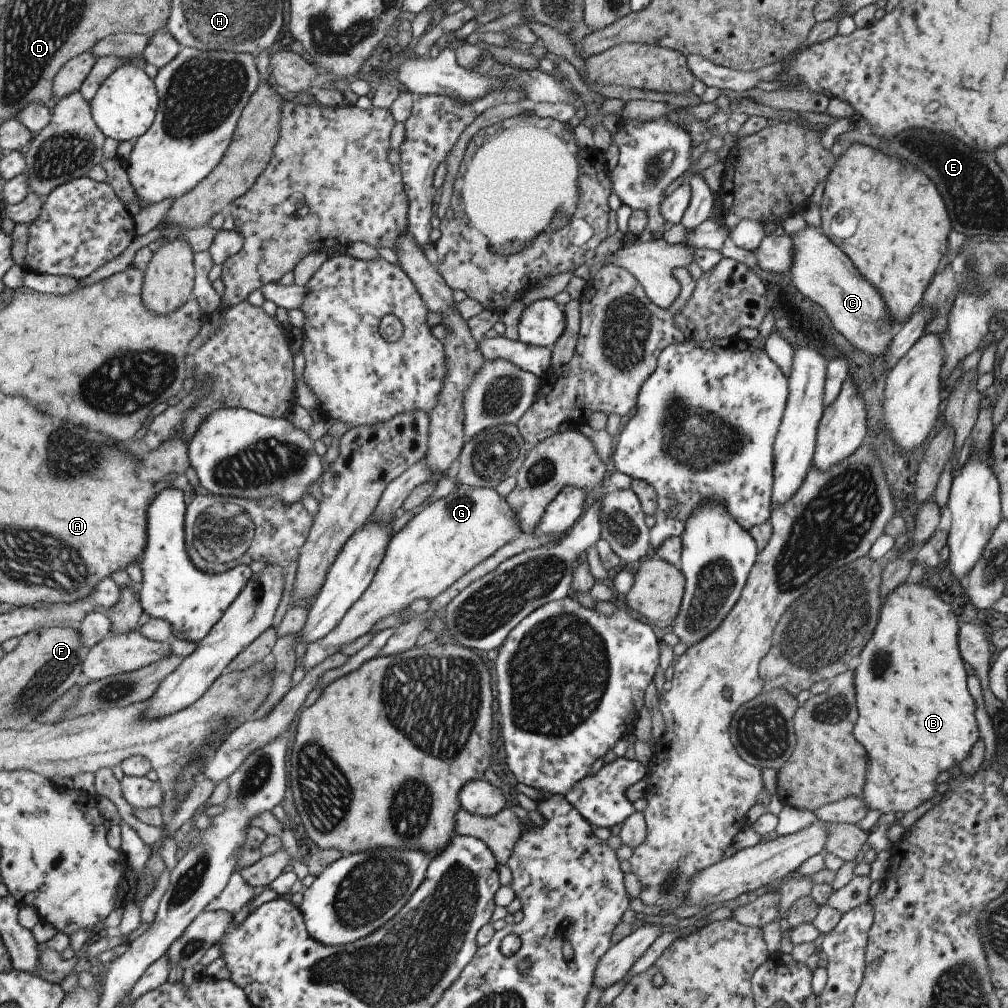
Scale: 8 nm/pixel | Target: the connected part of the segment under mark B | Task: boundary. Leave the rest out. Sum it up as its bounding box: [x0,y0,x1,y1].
[853,578,979,814]

